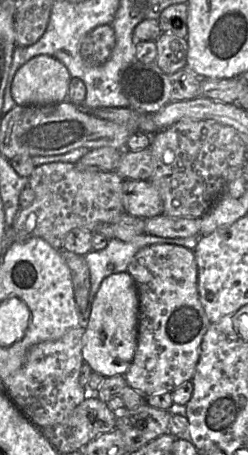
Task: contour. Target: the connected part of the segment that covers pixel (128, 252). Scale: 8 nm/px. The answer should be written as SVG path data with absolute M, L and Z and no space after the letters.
M143 234L139 237L134 238L130 242L123 242L123 241L120 241L119 239L114 238L109 242L108 246L105 249L101 251L89 252L87 255L85 255L85 260L90 269L91 289L90 289L90 295L88 300L88 306L86 311L83 314L83 319L86 320L86 323L87 323L87 320L90 317L93 301L96 297L96 294L102 282L112 274L127 272L132 259L141 249L153 244L173 244L173 245L183 246L185 248L188 248L194 251L197 245L198 239L199 237L197 236L187 237L187 238L164 238L164 237L157 237L154 235Z

